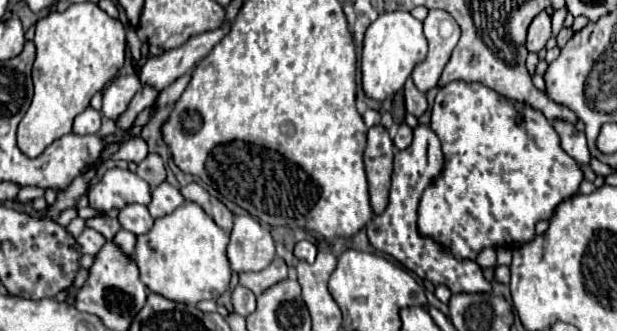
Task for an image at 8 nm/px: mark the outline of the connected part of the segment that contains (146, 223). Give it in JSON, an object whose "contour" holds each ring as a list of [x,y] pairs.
{"contour":[[[127,204],[125,208],[119,210],[117,218],[123,230],[133,232],[137,236],[145,234],[153,226],[153,218],[149,216],[147,206],[141,206],[141,204]]]}

